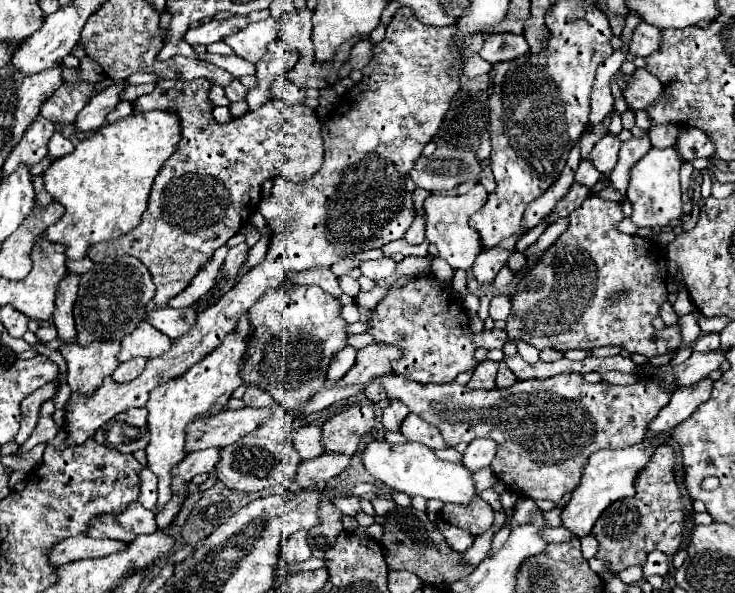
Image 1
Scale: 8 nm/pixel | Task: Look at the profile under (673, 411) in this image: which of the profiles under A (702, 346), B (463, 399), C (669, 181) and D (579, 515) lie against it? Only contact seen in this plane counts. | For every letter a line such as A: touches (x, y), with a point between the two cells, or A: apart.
A: apart
B: touches (658, 413)
C: apart
D: touches (656, 436)

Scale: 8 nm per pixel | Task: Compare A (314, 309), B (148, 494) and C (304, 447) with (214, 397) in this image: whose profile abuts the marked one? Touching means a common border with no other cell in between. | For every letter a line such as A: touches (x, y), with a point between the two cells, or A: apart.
A: touches (241, 359)
B: touches (157, 485)
C: apart

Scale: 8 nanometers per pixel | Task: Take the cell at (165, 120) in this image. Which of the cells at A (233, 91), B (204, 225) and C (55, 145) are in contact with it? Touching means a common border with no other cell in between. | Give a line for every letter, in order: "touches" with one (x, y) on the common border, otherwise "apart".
A: apart
B: touches (155, 177)
C: touches (70, 152)

